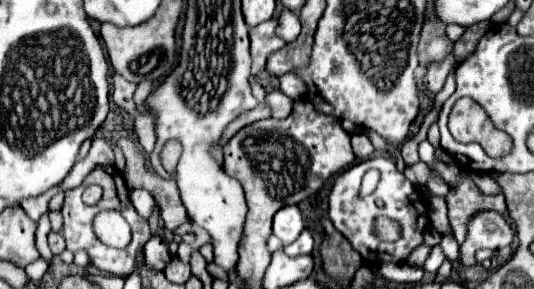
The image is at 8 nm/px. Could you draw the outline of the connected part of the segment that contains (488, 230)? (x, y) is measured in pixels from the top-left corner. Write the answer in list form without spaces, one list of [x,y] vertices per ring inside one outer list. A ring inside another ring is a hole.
[[[480,212],[468,224],[466,242],[460,246],[460,258],[466,266],[476,264],[476,250],[508,246],[508,222],[502,214]]]

